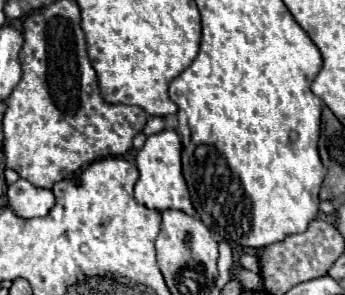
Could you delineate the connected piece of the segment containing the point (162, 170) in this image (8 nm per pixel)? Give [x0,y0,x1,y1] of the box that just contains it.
[134,130,196,216]

